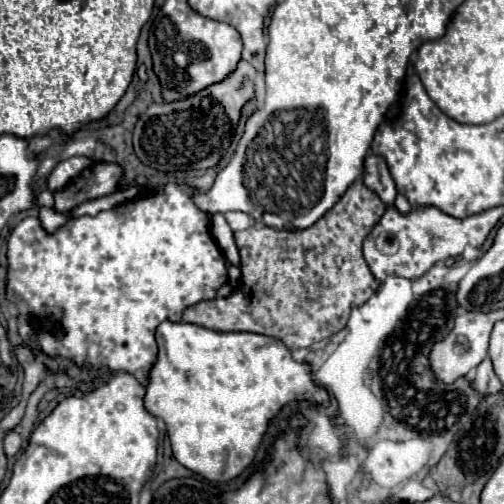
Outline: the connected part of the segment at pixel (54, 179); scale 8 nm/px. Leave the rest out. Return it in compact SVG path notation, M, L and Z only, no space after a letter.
M71 157L71 159L59 161L47 178L47 189L61 191L71 179L75 179L91 163L93 163L93 159L87 159L87 157Z

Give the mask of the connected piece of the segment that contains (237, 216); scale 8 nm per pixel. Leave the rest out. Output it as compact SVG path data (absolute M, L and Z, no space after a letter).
M229 212L225 213L224 216L233 231L244 230L250 222L255 222L252 217L242 212Z

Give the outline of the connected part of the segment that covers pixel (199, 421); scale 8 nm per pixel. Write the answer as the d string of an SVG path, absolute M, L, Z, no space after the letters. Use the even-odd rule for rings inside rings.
M165 321L159 325L157 329L157 345L159 345L159 359L157 363L153 365L151 369L151 375L149 375L149 385L147 385L147 393L145 393L145 405L147 405L147 411L155 417L161 417L167 425L167 431L169 431L169 443L171 443L171 449L173 449L173 457L187 469L199 473L201 477L205 477L207 481L213 481L213 483L227 483L227 481L233 481L235 477L239 477L255 459L257 451L259 451L259 445L265 437L265 431L269 429L269 423L273 421L273 417L277 417L281 413L281 409L291 403L291 401L309 401L311 407L329 407L331 401L329 401L329 391L323 389L321 385L315 385L313 377L311 377L311 365L307 361L299 363L291 357L291 351L279 341L279 339L273 339L273 337L267 337L267 335L259 335L259 333L217 333L217 331L211 331L211 329L205 329L205 327L199 327L199 325L191 325L191 323L171 323L171 321Z

